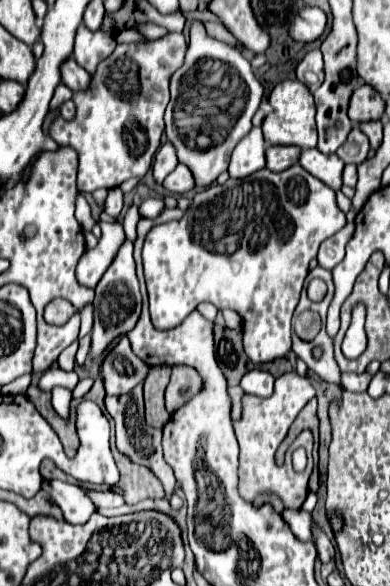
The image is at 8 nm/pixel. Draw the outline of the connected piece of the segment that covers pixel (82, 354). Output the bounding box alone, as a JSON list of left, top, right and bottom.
[76,335,91,365]

